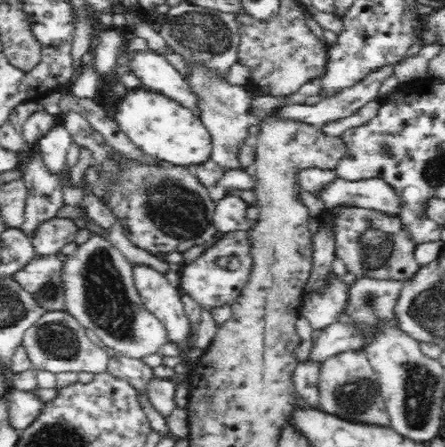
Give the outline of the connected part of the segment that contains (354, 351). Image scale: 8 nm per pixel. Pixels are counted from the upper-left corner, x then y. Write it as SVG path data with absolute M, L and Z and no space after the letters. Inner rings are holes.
M346 348L327 355L321 362L318 379L318 409L339 415L343 419L368 420L388 425L385 404L381 396L377 374L369 361L368 348Z

